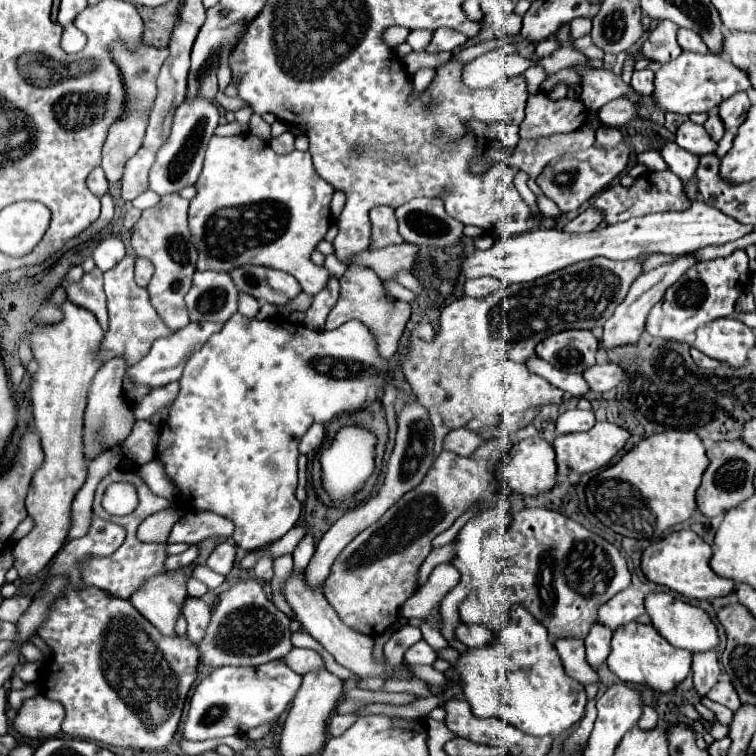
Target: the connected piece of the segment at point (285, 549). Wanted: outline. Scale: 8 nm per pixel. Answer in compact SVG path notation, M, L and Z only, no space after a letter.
M298 521L298 523L296 523L280 541L278 541L278 543L270 545L268 551L270 551L274 557L280 557L280 555L284 555L284 553L292 553L294 547L298 545L298 541L304 537L304 533L306 533L304 521Z

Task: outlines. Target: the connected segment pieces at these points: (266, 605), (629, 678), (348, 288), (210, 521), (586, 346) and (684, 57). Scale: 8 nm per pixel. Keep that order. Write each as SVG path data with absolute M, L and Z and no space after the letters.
M240 579L212 603L212 619L204 639L198 643L200 661L206 667L254 667L282 659L290 649L290 619L266 597L258 579Z
M634 621L614 631L612 653L606 663L610 671L616 673L624 683L646 685L654 691L668 693L688 677L692 665L692 653L686 649L672 647L662 635L658 635L658 631L652 625L640 625Z
M348 267L348 271L340 277L340 287L342 287L340 299L326 319L326 329L336 329L346 321L356 319L356 321L364 323L368 327L368 331L374 335L374 339L378 343L378 355L382 359L390 359L396 353L398 341L410 319L410 311L412 311L410 303L390 299L382 287L382 281L378 279L378 275L374 275L374 271L366 271L364 267Z
M196 511L196 513L186 513L170 531L168 541L170 543L200 543L208 537L224 537L228 539L234 533L234 523L230 523L230 519L222 517L222 515L214 515L214 513L204 513L204 511Z
M560 331L538 343L536 355L556 369L568 373L584 373L596 363L598 339L592 331Z
M684 51L678 59L660 65L656 69L654 77L654 107L664 113L676 113L676 115L690 115L690 113L710 113L718 109L718 105L728 99L730 95L750 89L750 81L746 71L740 71L734 67L734 63L724 61L720 55L700 55L700 53L688 53Z

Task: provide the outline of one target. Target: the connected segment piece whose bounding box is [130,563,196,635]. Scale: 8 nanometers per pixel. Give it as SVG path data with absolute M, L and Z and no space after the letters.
M190 563L176 571L154 575L130 597L130 603L164 635L174 635L174 625L186 599L186 583L194 569L196 563Z

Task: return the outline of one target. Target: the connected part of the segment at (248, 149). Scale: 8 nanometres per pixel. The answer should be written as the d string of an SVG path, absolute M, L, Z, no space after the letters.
M240 133L232 137L214 135L206 149L200 179L194 187L196 197L190 201L188 221L192 243L198 249L198 271L214 269L228 273L242 263L258 263L290 273L308 295L320 293L334 277L326 267L314 265L310 259L312 251L324 239L330 227L330 199L334 187L314 171L308 151L276 155L264 139L252 133Z

